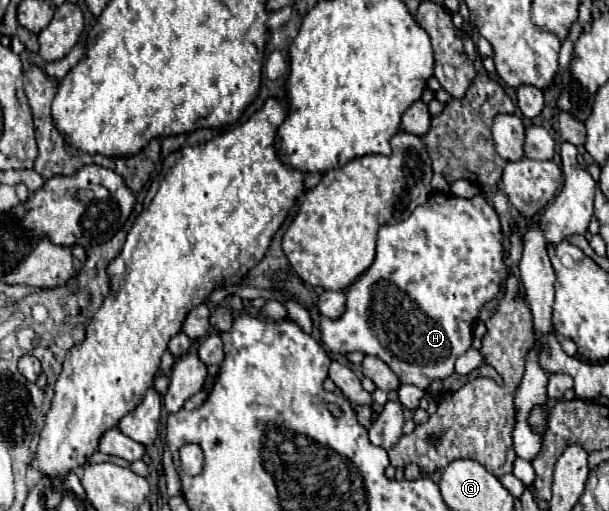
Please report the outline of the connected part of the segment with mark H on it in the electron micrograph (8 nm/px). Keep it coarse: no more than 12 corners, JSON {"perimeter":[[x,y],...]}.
{"perimeter":[[432,191],[318,319],[428,389],[510,275],[482,195]]}

